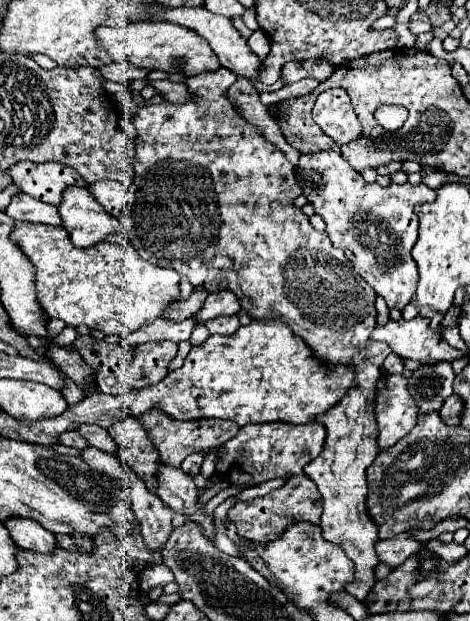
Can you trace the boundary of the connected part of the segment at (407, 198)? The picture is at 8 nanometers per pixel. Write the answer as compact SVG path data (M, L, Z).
M338 148L310 156L302 154L296 166L296 178L314 204L314 212L324 218L332 244L348 254L358 274L364 276L390 308L402 310L410 302L418 282L416 262L410 256L418 238L418 216L414 208L424 202L434 202L436 190L426 184L390 184L388 188L366 184L362 176L348 166Z

